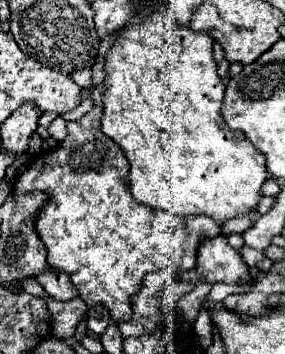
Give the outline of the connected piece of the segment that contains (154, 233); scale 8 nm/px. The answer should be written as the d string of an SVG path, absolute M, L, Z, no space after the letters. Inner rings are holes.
M94 107L78 121L68 123L68 135L58 147L50 153L38 153L32 157L32 165L16 181L16 191L46 191L50 193L50 203L44 205L36 219L36 231L48 249L48 265L60 271L66 271L78 289L80 297L88 307L102 303L110 309L112 319L118 323L132 317L130 299L142 289L146 273L178 267L192 269L196 265L198 247L206 239L220 235L220 227L208 217L176 217L166 211L150 209L138 203L128 185L128 159L120 147L102 133L102 107Z

